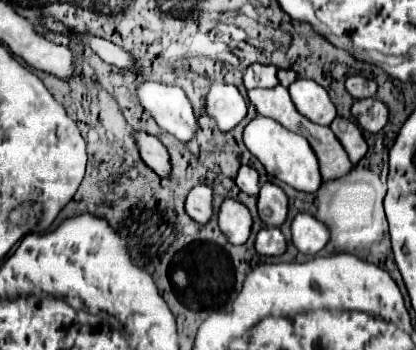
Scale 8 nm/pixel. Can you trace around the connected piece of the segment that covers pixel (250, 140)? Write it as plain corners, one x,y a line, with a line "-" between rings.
256,116
244,128
242,140
244,140
244,146
262,162
262,166
266,168
266,172
270,176
276,176
278,180
282,180
288,186
302,190
302,192
316,192
320,188
322,178
320,178
320,172
318,172
318,160
316,160
314,150
306,142
306,138
286,130
282,124
278,124
272,118

